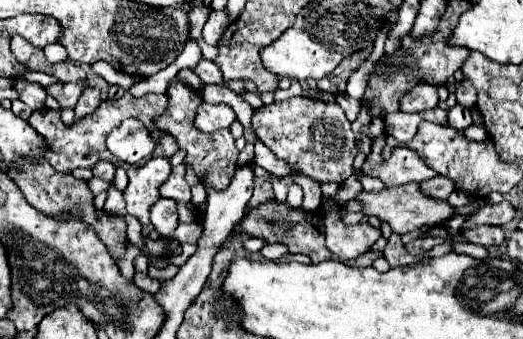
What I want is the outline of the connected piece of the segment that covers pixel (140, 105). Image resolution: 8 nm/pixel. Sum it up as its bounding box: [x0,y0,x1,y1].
[27,92,167,172]

